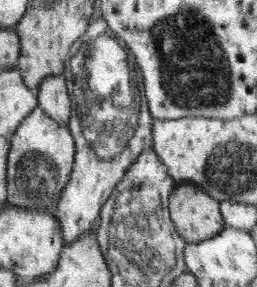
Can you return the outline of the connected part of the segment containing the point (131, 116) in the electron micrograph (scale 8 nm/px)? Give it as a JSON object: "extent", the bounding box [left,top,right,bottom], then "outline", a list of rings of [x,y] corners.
{"extent":[54,17,154,245],"outline":[[[104,17],[89,24],[86,35],[72,48],[72,57],[65,64],[65,83],[71,99],[71,119],[68,127],[75,139],[75,163],[69,180],[59,201],[55,204],[54,215],[61,223],[64,245],[79,240],[92,227],[99,224],[100,214],[106,202],[112,198],[117,185],[120,185],[131,165],[137,162],[143,151],[154,148],[154,117],[144,95],[144,81],[137,61],[133,61],[125,40],[117,35]]]}

